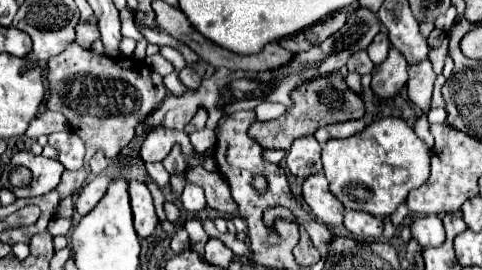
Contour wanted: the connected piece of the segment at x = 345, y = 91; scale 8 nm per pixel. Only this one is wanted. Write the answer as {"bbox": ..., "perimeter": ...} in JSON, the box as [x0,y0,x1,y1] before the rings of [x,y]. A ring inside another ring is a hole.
{"bbox":[249,73,365,151],"perimeter":[[[329,73],[329,75],[317,77],[317,79],[311,79],[303,85],[299,85],[295,89],[293,101],[295,101],[293,109],[287,111],[285,115],[281,115],[279,119],[265,121],[265,123],[255,121],[249,127],[249,137],[255,139],[263,149],[283,149],[283,151],[287,151],[297,137],[313,135],[319,127],[325,127],[325,125],[343,123],[343,121],[351,121],[351,119],[361,119],[363,113],[365,113],[361,97],[345,85],[345,77],[341,73]]]}

